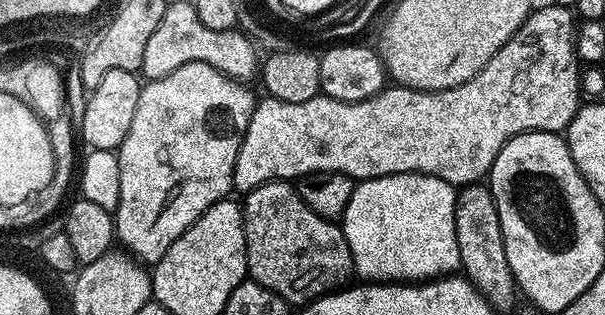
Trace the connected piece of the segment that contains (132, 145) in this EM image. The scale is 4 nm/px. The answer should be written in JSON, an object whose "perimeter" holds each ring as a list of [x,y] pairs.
{"perimeter":[[[189,62],[185,66],[170,72],[165,78],[147,80],[140,87],[139,97],[137,98],[137,111],[133,113],[133,123],[129,125],[129,134],[125,134],[125,142],[121,142],[121,146],[117,149],[119,165],[121,166],[121,198],[113,213],[118,243],[120,245],[123,243],[128,248],[124,249],[136,261],[147,266],[156,264],[165,254],[165,250],[169,250],[169,246],[173,246],[173,242],[177,242],[177,238],[181,238],[181,234],[185,234],[185,230],[189,230],[189,226],[193,226],[193,222],[197,222],[197,218],[201,218],[201,214],[205,214],[205,210],[209,210],[209,206],[213,206],[219,200],[228,199],[232,195],[235,159],[241,150],[245,130],[249,126],[251,115],[257,103],[257,96],[254,96],[247,88],[250,87],[246,83],[229,79],[225,74],[221,74],[205,62]]]}

